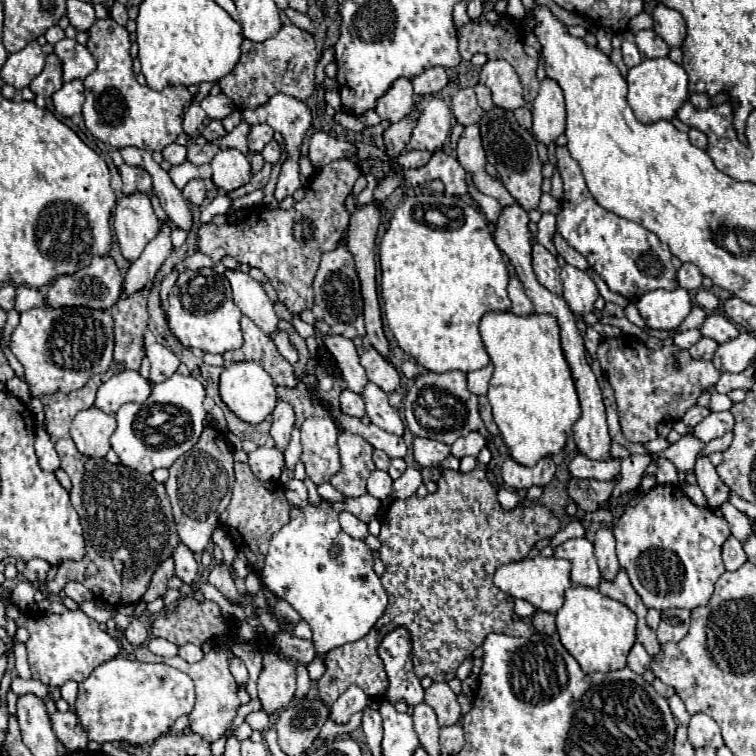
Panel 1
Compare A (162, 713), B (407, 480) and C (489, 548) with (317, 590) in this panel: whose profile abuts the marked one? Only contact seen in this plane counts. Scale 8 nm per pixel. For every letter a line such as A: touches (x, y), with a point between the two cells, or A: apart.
A: apart
B: apart
C: touches (372, 627)

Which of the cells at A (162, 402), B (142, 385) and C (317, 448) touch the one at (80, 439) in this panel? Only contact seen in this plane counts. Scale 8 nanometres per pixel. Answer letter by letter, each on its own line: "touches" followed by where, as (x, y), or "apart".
A: touches (113, 432)
B: touches (103, 410)
C: apart

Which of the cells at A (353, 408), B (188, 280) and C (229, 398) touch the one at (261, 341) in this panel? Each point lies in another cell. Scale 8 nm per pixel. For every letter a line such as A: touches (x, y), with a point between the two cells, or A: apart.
A: apart
B: touches (242, 336)
C: touches (256, 364)

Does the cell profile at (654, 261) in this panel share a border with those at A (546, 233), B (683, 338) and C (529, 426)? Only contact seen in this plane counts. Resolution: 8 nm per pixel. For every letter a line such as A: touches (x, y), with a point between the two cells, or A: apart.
A: touches (555, 223)
B: apart
C: apart

